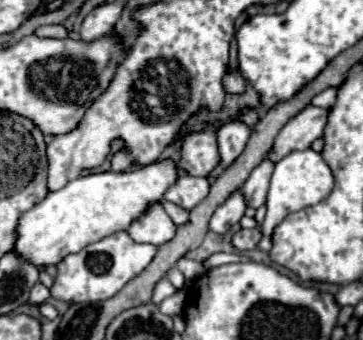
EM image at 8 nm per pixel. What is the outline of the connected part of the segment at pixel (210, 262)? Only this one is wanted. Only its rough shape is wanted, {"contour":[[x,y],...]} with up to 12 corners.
{"contour":[[215,253],[203,265],[210,270],[236,261],[250,261],[236,253]]}

